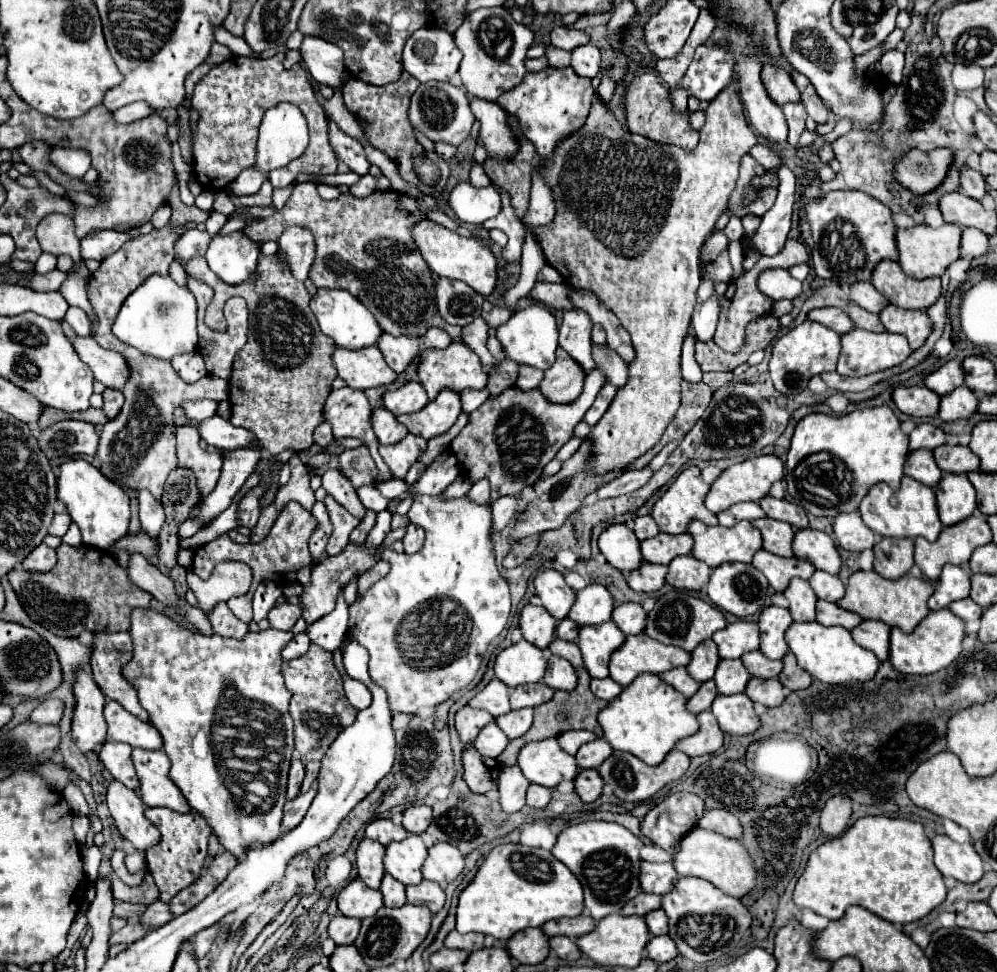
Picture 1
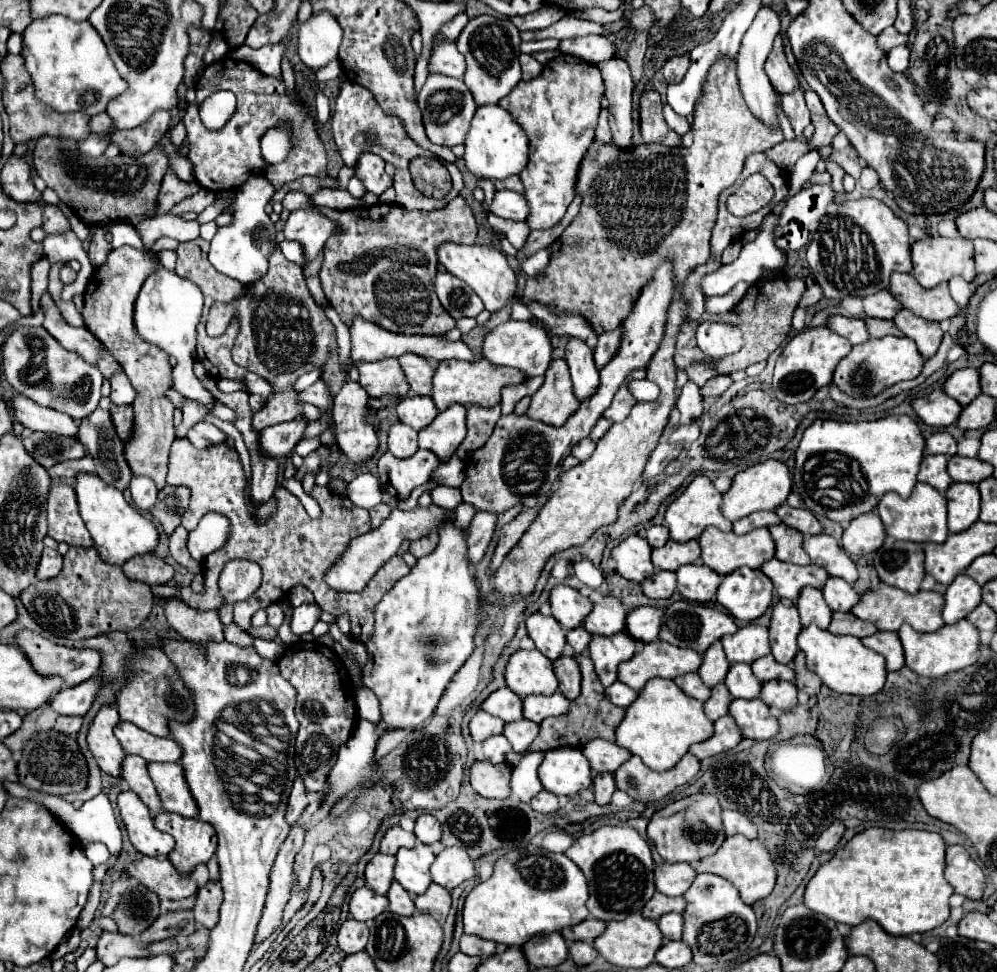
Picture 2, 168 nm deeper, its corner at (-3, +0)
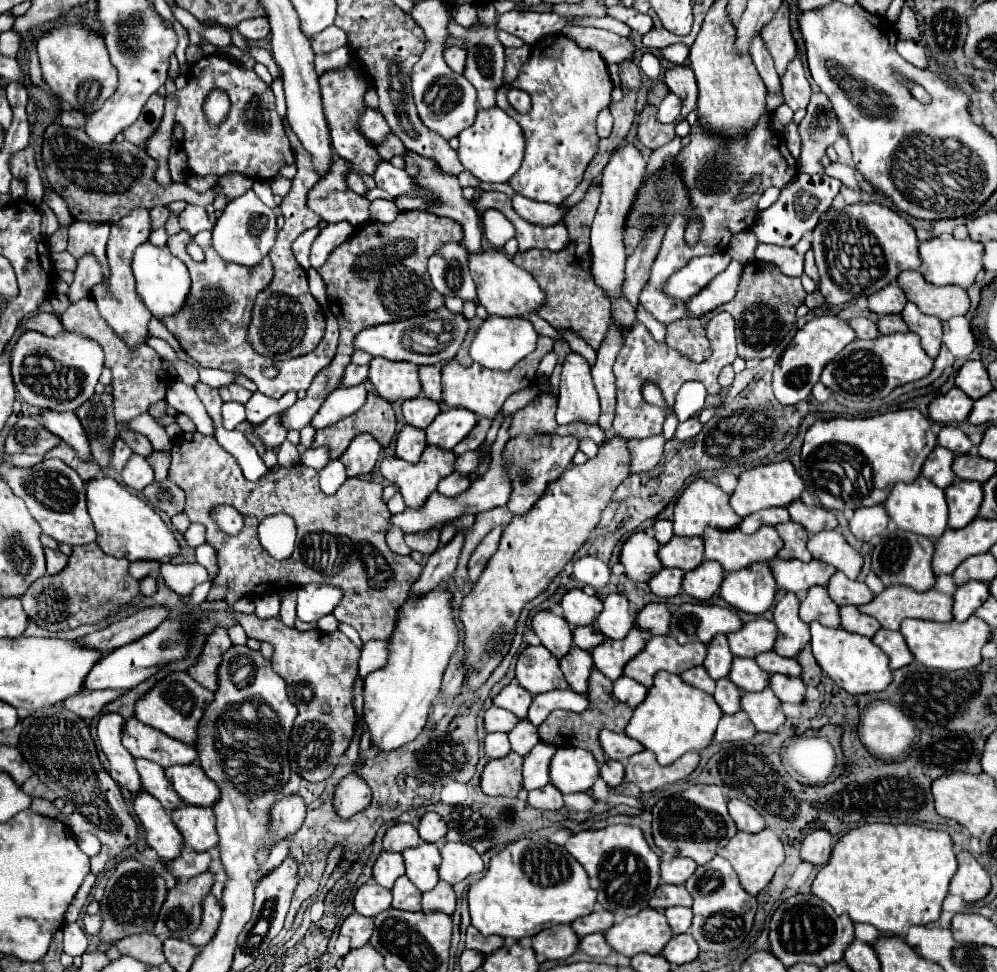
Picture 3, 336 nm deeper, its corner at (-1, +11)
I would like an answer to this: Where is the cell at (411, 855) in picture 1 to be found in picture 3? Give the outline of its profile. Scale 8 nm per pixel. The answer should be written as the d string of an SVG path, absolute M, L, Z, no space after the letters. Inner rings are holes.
M423 842L417 848L409 848L403 852L405 866L407 866L407 878L421 890L427 892L435 888L439 882L437 870L441 864L441 854L435 844Z

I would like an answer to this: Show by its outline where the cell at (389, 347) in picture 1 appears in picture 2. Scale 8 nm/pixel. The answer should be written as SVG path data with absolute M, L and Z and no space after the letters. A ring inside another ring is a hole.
M407 353L405 357L399 359L405 377L411 387L411 395L431 395L431 377L433 377L433 367L429 365L427 359L421 359L421 355Z

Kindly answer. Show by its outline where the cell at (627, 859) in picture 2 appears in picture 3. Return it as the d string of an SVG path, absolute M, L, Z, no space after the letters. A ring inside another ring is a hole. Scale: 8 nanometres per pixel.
M615 824L603 830L585 830L573 834L567 844L567 852L585 868L591 888L597 890L597 904L603 910L613 912L617 918L625 918L641 912L649 906L649 900L659 884L659 856L649 848L643 832L635 826Z

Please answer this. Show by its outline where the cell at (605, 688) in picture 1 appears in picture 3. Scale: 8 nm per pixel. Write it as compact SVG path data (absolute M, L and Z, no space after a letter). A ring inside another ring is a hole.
M621 676L619 680L613 682L613 694L615 694L623 704L627 704L631 710L637 708L637 706L645 700L647 692L649 692L649 690L647 690L645 686L641 686L639 682L635 682L635 680L627 678L627 676Z

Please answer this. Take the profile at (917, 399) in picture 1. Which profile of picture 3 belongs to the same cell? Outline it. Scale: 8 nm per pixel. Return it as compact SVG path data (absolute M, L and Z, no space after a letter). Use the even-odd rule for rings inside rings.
M951 388L945 396L935 398L929 404L929 416L935 422L963 422L967 420L969 412L973 408L973 400L959 388Z

